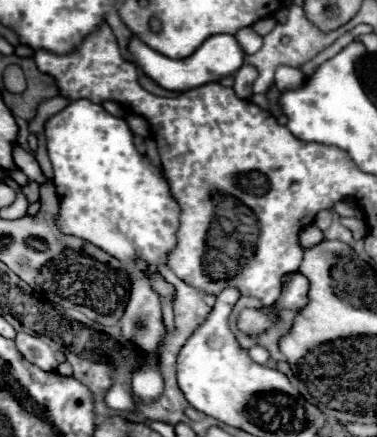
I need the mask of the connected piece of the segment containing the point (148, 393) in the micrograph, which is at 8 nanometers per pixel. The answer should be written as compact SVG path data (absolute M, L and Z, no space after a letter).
M74 100L62 112L54 114L46 122L46 146L48 158L54 168L54 186L60 200L56 226L62 234L82 238L106 254L114 256L120 262L128 264L128 276L132 278L132 292L124 316L120 320L122 338L134 342L136 348L144 352L144 364L132 372L132 396L142 404L156 402L164 392L164 378L160 372L160 350L166 338L166 326L162 320L162 298L150 286L152 274L160 272L160 266L166 264L168 254L176 248L176 232L180 226L180 204L170 192L166 174L156 168L148 156L140 154L134 146L134 134L126 120L108 114L100 104L90 100Z

